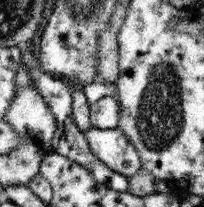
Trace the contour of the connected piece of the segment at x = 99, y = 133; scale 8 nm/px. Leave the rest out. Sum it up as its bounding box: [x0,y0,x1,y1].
[84,128,142,177]

